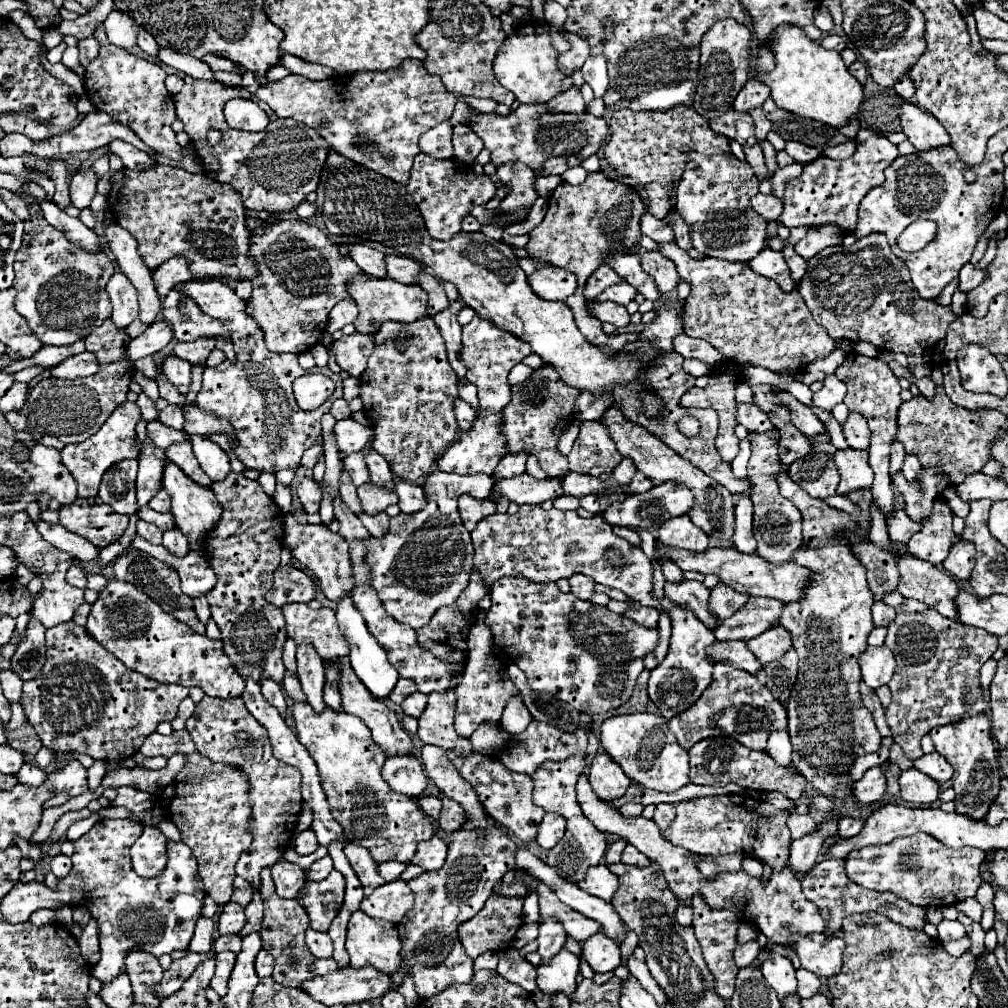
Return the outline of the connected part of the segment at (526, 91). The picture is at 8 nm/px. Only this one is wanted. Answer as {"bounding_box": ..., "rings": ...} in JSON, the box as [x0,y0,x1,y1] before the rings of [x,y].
{"bounding_box":[495,21,563,103],"rings":[[[531,21],[527,25],[519,25],[515,33],[507,37],[507,41],[501,45],[495,57],[495,77],[521,103],[545,103],[563,91],[563,73],[557,67],[557,55],[559,53],[553,51],[549,37],[539,23]]]}

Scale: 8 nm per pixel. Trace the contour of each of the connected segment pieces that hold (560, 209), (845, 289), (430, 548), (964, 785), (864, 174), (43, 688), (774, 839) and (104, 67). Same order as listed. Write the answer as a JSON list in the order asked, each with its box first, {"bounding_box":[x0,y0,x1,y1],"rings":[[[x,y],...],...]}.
[{"bounding_box":[525,171,647,351],"rings":[[[603,171],[589,173],[585,183],[581,185],[569,185],[561,183],[549,197],[549,209],[545,219],[531,231],[531,239],[525,245],[531,257],[539,257],[543,261],[553,263],[555,267],[563,267],[577,275],[577,291],[565,301],[573,315],[579,331],[585,335],[585,339],[593,345],[607,347],[609,351],[621,351],[625,343],[633,342],[639,334],[623,333],[618,335],[605,335],[601,329],[601,321],[597,317],[591,317],[587,313],[589,301],[583,295],[585,283],[593,271],[597,271],[599,265],[605,263],[605,257],[611,255],[611,251],[617,253],[631,253],[633,247],[639,245],[641,239],[641,227],[639,221],[647,213],[645,201],[639,197],[637,189],[617,181],[609,179]]]},{"bounding_box":[797,233,957,377],"rings":[[[869,233],[851,247],[827,247],[807,261],[807,273],[797,291],[805,299],[813,319],[827,329],[833,339],[869,341],[877,349],[905,353],[909,371],[915,377],[931,373],[927,349],[945,337],[947,327],[957,319],[951,307],[927,301],[915,293],[907,265],[895,257],[883,233]]]},{"bounding_box":[367,471,493,629],"rings":[[[433,471],[423,489],[427,497],[427,507],[413,513],[413,515],[397,515],[391,517],[391,527],[383,539],[369,539],[367,541],[367,563],[371,567],[371,587],[379,593],[379,599],[385,605],[385,611],[397,619],[399,623],[411,625],[413,629],[425,627],[433,613],[457,601],[457,597],[467,587],[471,569],[473,569],[473,543],[467,529],[463,529],[459,511],[457,511],[457,497],[469,493],[473,497],[487,497],[493,485],[493,477],[483,473],[475,475],[451,475],[443,471]]]},{"bounding_box":[929,715,999,819],"rings":[[[975,715],[975,717],[965,717],[963,721],[951,723],[951,725],[941,725],[937,729],[931,729],[929,737],[933,739],[935,749],[953,765],[953,789],[957,793],[955,805],[957,813],[969,815],[973,819],[983,819],[989,805],[999,793],[999,763],[997,763],[997,753],[991,737],[991,721],[985,715]]]},{"bounding_box":[779,129,899,233],"rings":[[[861,129],[855,137],[857,151],[847,161],[831,161],[831,159],[815,159],[805,169],[803,175],[797,179],[791,179],[785,187],[785,209],[779,217],[779,223],[785,227],[819,227],[825,223],[837,223],[845,233],[853,231],[857,225],[857,207],[861,199],[869,193],[869,189],[881,185],[885,181],[885,167],[899,157],[897,147],[867,129]]]},{"bounding_box":[21,621,189,763],"rings":[[[69,621],[47,629],[47,661],[41,669],[41,677],[23,685],[21,705],[41,743],[53,749],[57,755],[79,751],[91,755],[93,759],[113,763],[133,757],[143,745],[145,737],[151,735],[161,721],[171,723],[177,717],[179,703],[187,695],[189,689],[183,685],[159,685],[157,681],[143,677],[133,669],[127,669],[117,657],[107,653],[107,649],[103,649],[87,633],[85,627]]]},{"bounding_box":[663,793,793,871],"rings":[[[747,793],[679,801],[675,803],[675,809],[677,809],[675,821],[667,831],[663,831],[663,835],[673,845],[679,845],[699,855],[727,855],[727,853],[743,853],[745,857],[751,855],[753,859],[769,865],[773,871],[787,867],[789,845],[793,841],[787,829],[787,817],[791,815],[789,811],[753,799]]]},{"bounding_box":[83,23,203,173],"rings":[[[97,23],[93,37],[99,41],[99,55],[87,65],[87,71],[83,75],[87,95],[91,103],[99,109],[109,113],[115,121],[131,127],[137,137],[143,139],[147,147],[151,147],[155,153],[169,157],[171,161],[179,163],[181,169],[191,173],[203,173],[203,167],[195,155],[185,155],[183,147],[177,143],[177,133],[171,129],[176,120],[175,105],[171,95],[165,89],[165,77],[167,73],[159,63],[153,63],[149,59],[137,57],[121,47],[115,47],[109,43],[105,35],[105,25]]]}]

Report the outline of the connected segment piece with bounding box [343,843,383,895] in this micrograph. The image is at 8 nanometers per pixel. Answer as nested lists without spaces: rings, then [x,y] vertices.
[[[347,843],[343,851],[345,851],[345,855],[347,855],[347,859],[349,859],[351,867],[353,867],[353,871],[357,873],[357,877],[359,877],[363,889],[365,889],[365,895],[371,895],[373,889],[383,883],[383,879],[377,873],[377,863],[369,855],[369,851],[363,849],[361,845]]]

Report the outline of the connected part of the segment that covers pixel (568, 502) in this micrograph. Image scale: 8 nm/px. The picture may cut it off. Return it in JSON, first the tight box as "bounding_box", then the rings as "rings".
{"bounding_box":[553,495,579,511],"rings":[[[561,495],[561,497],[557,497],[555,499],[555,503],[553,503],[557,509],[561,509],[561,511],[567,511],[567,509],[577,509],[579,507],[579,499],[577,497],[567,497],[567,495]]]}

